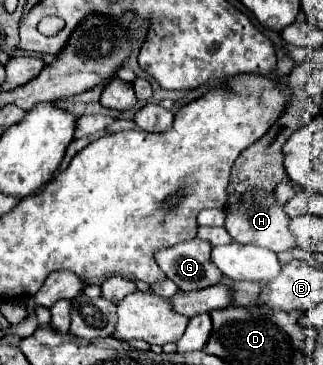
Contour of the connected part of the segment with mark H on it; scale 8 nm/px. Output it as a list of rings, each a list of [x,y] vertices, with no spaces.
[[[260,190],[244,194],[236,212],[230,212],[230,214],[226,212],[226,230],[236,242],[264,246],[272,252],[284,252],[294,248],[294,236],[288,230],[288,222],[290,222],[290,216],[280,206],[276,206],[274,194],[266,194]]]

